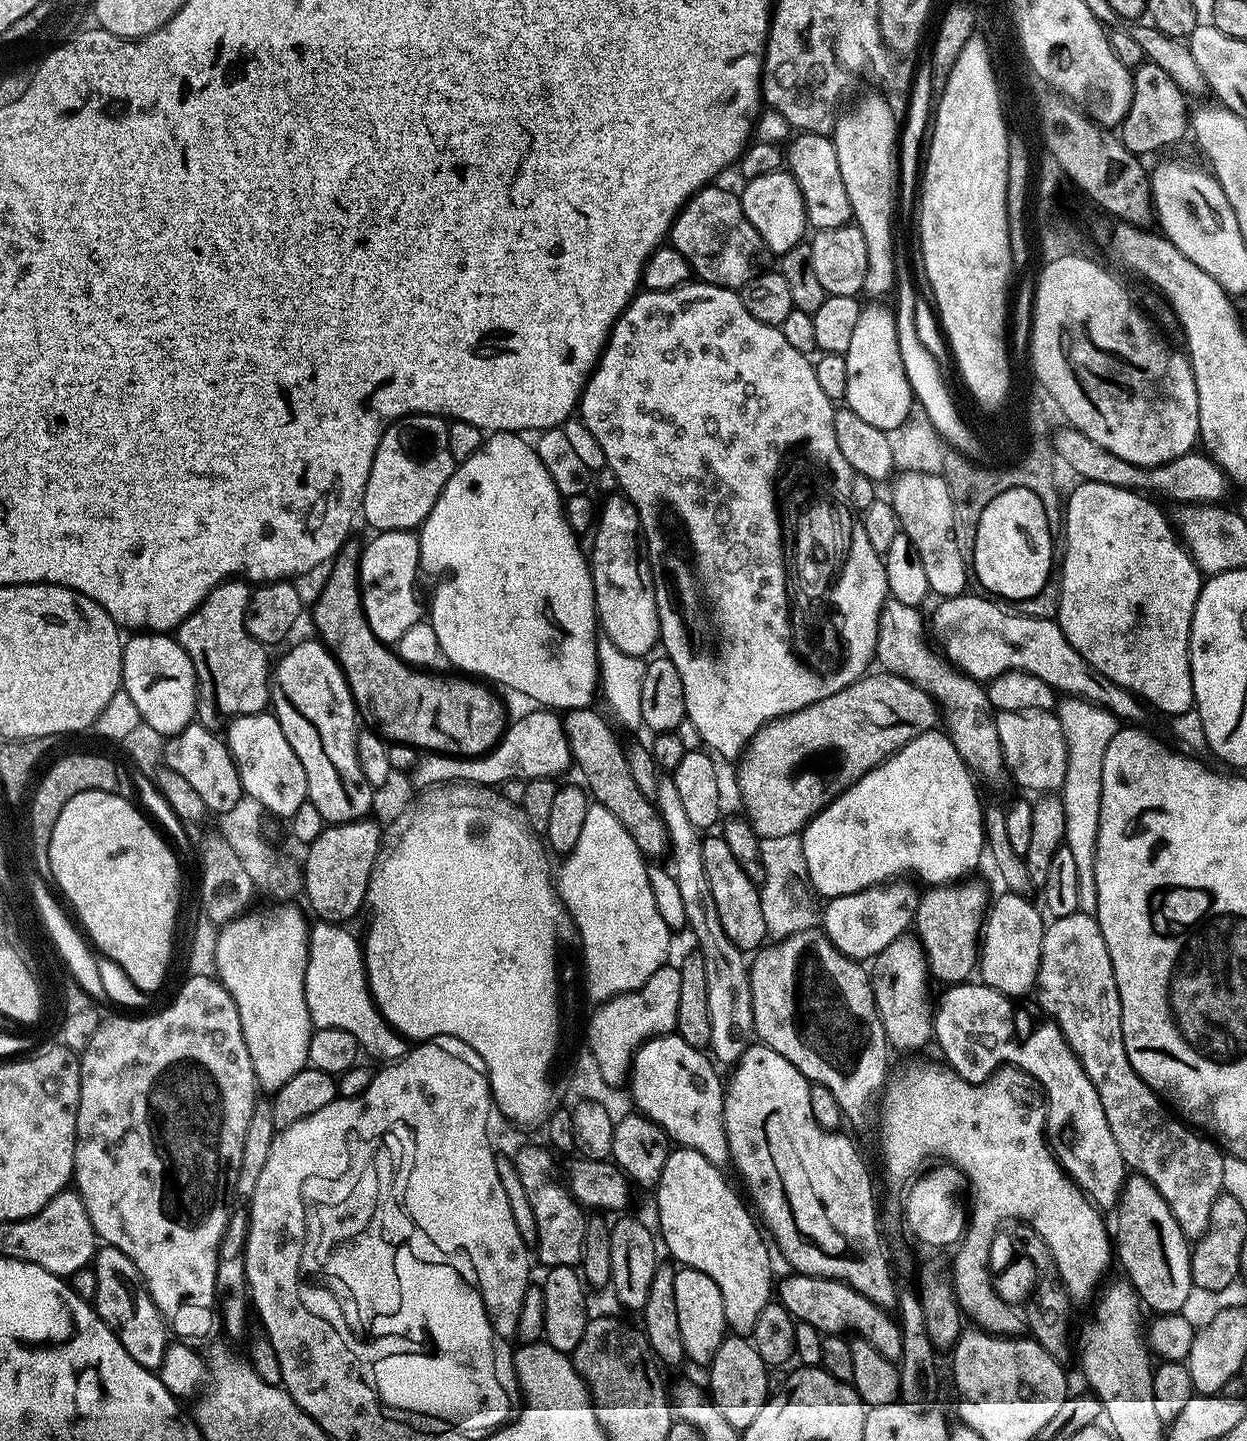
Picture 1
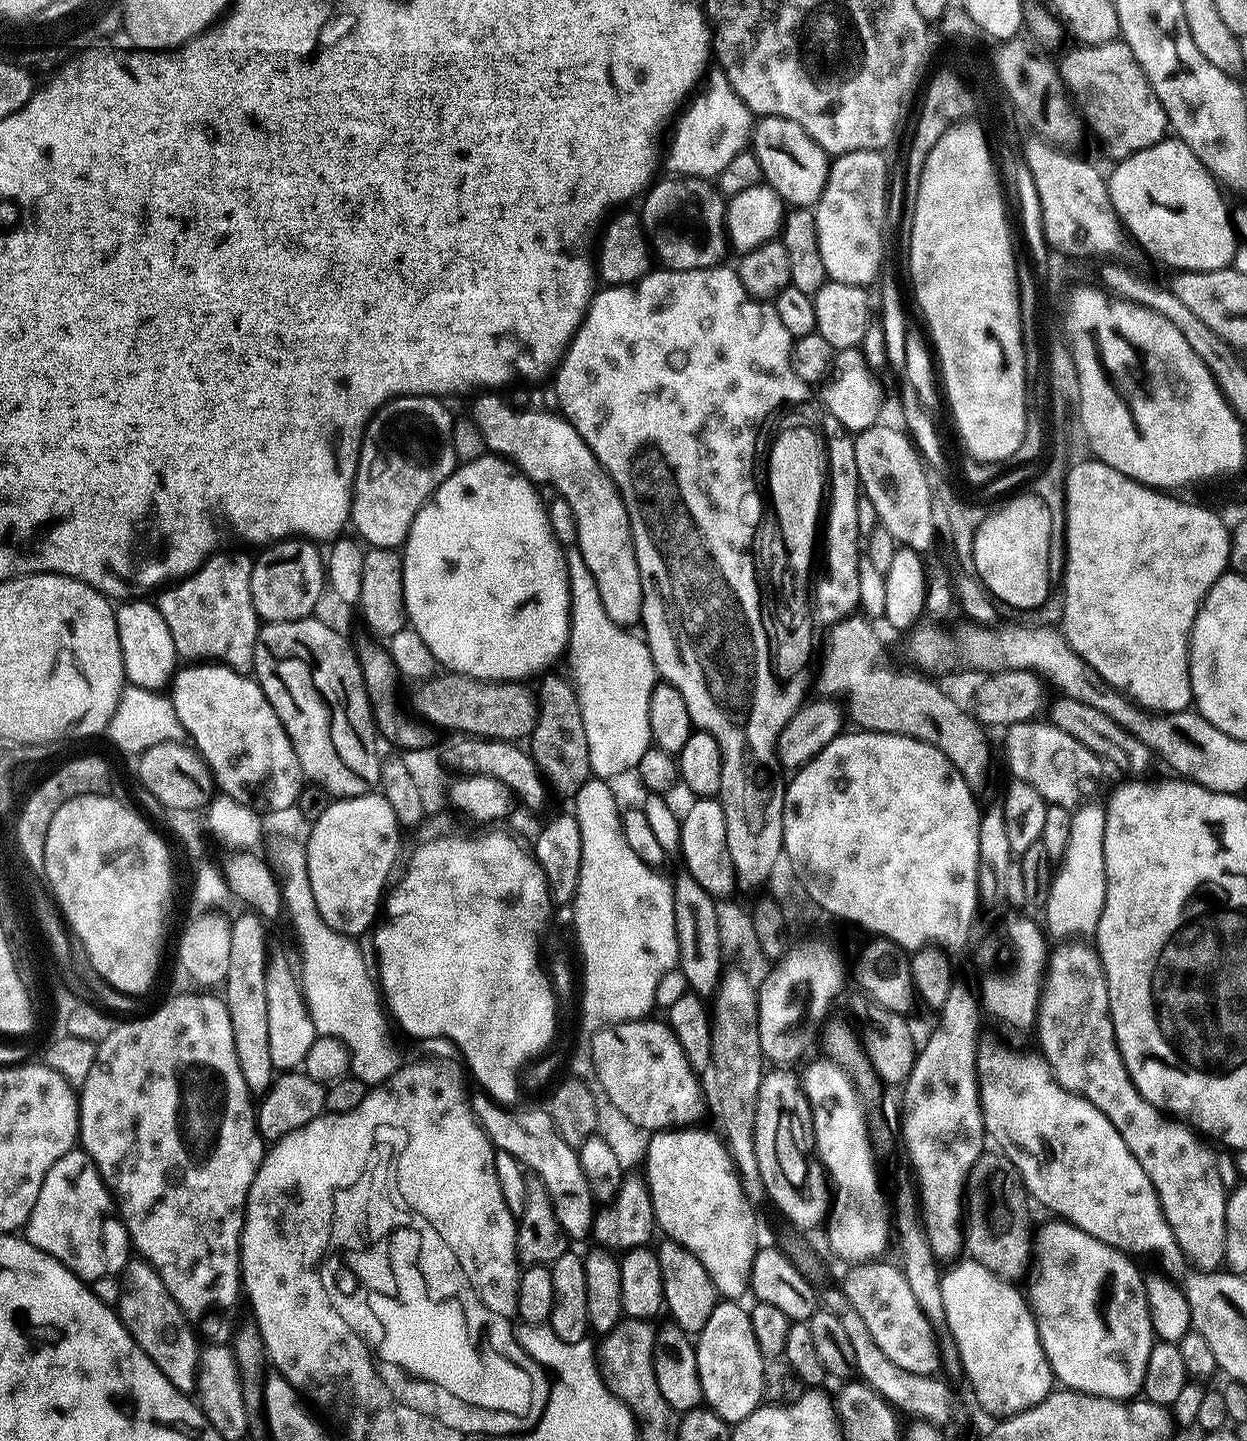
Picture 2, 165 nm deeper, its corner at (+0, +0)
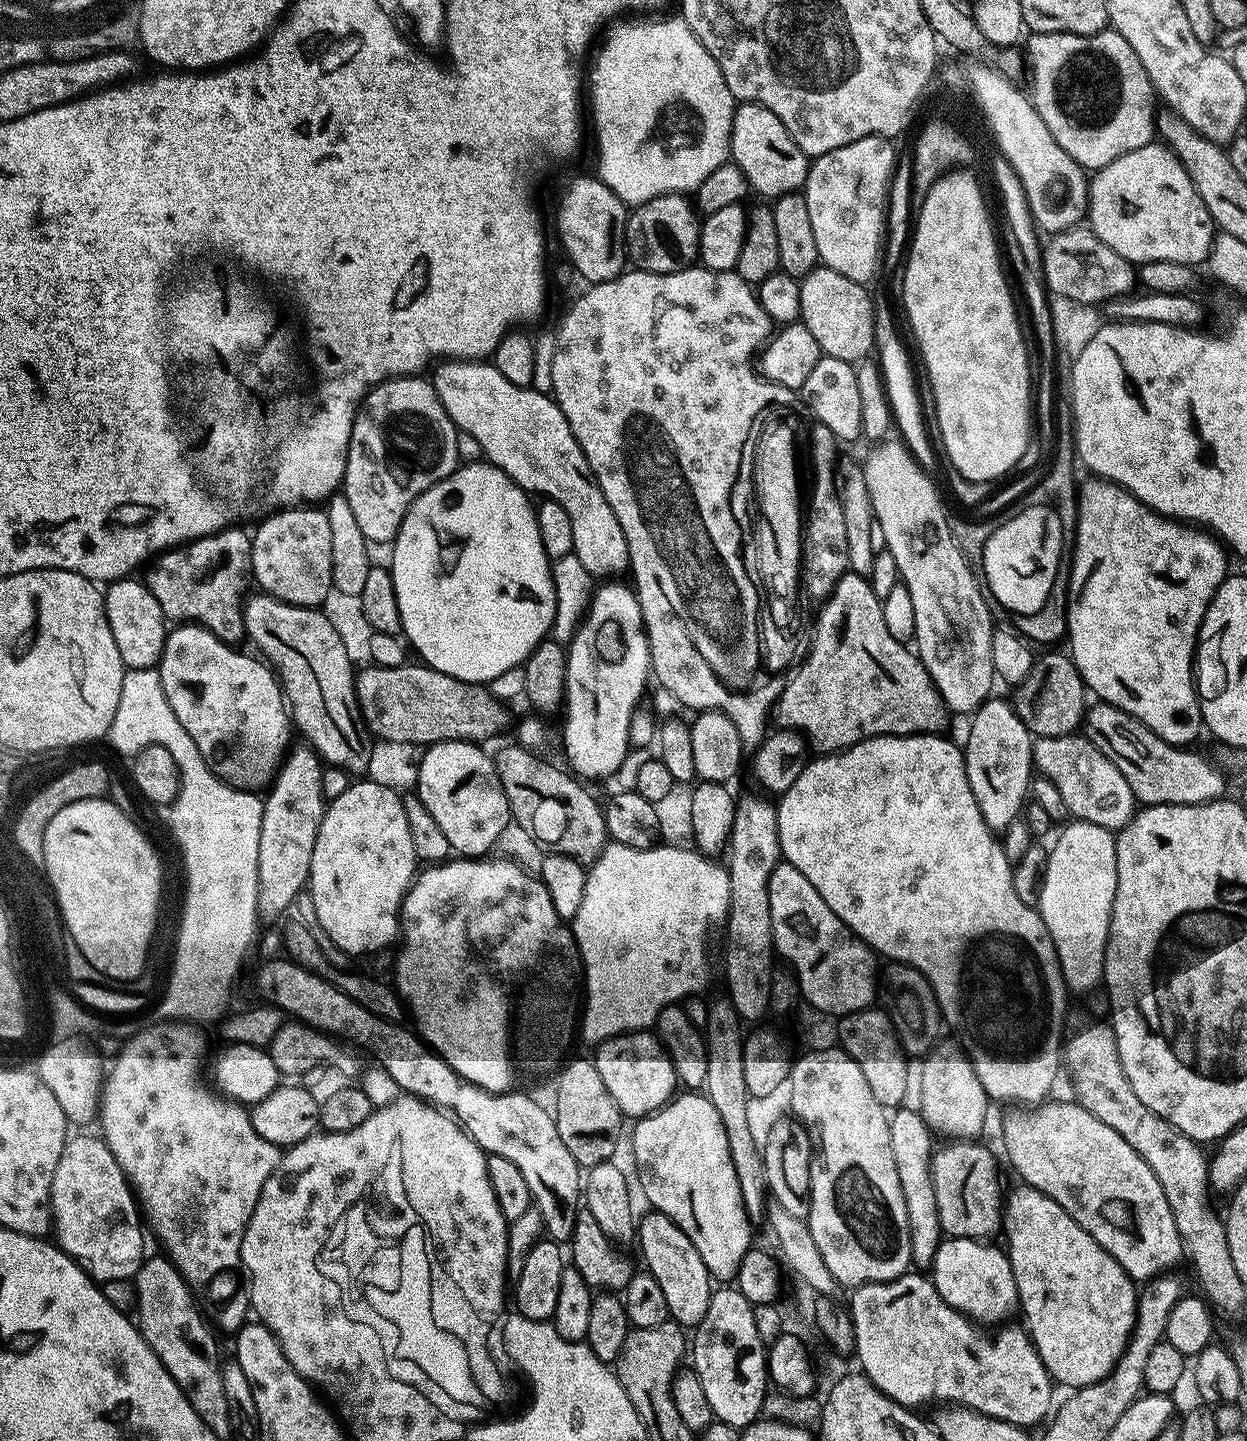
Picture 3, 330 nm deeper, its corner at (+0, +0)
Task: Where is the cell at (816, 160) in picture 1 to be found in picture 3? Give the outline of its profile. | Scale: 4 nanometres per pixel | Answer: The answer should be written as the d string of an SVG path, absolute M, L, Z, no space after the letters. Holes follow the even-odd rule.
M740 102L736 105L736 113L732 119L732 150L731 163L736 164L742 170L742 174L748 180L749 189L757 192L757 197L775 198L785 196L787 192L800 192L804 183L808 181L810 157L804 153L790 138L786 126L770 114L760 104Z

